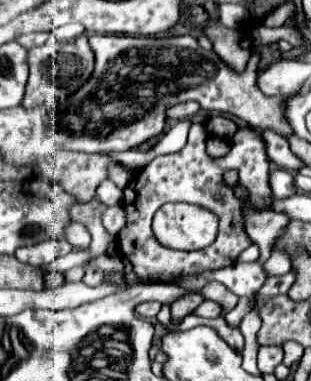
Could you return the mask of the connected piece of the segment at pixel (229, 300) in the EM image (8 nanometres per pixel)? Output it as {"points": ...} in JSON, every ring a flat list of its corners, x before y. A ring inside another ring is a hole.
{"points":[[214,281,214,285,206,285,206,289,198,291,198,293,202,293,204,299,218,301,222,305,222,309,226,309,226,313,232,311,238,303,238,297,234,297,234,293,230,293,224,285,218,285,218,281]]}

